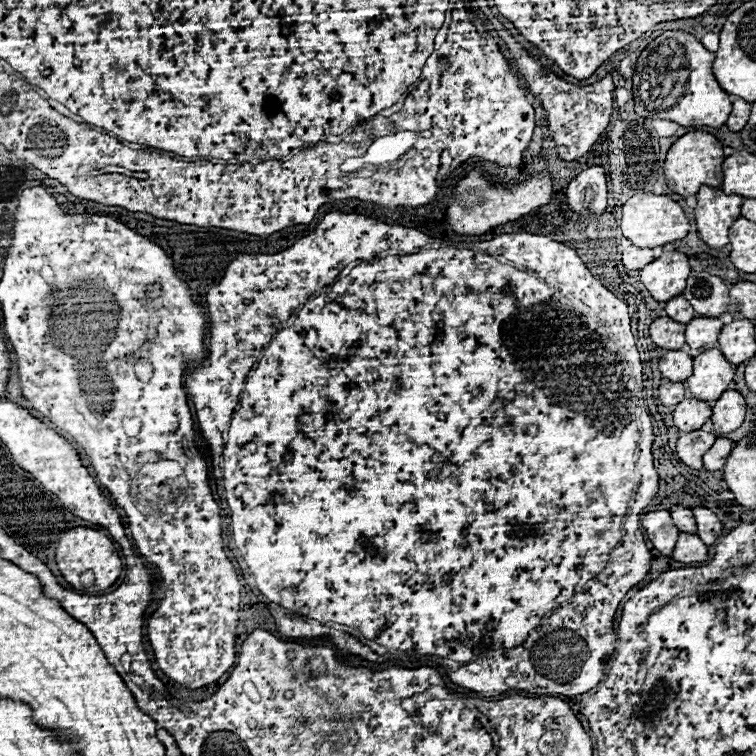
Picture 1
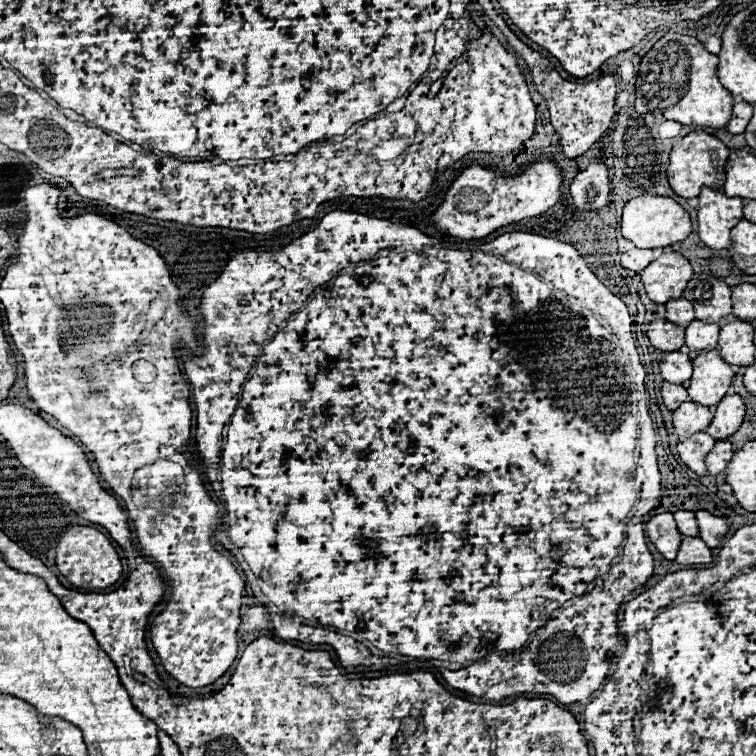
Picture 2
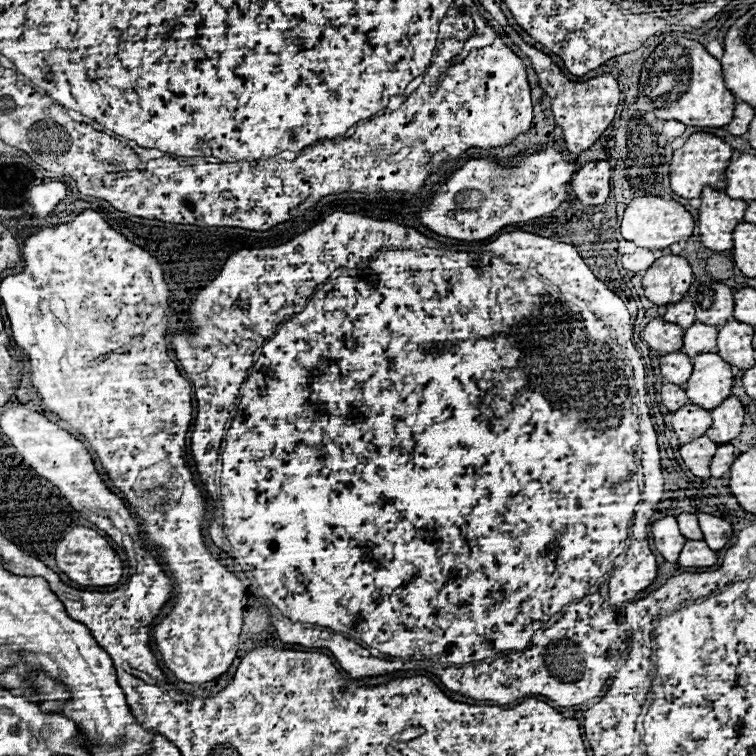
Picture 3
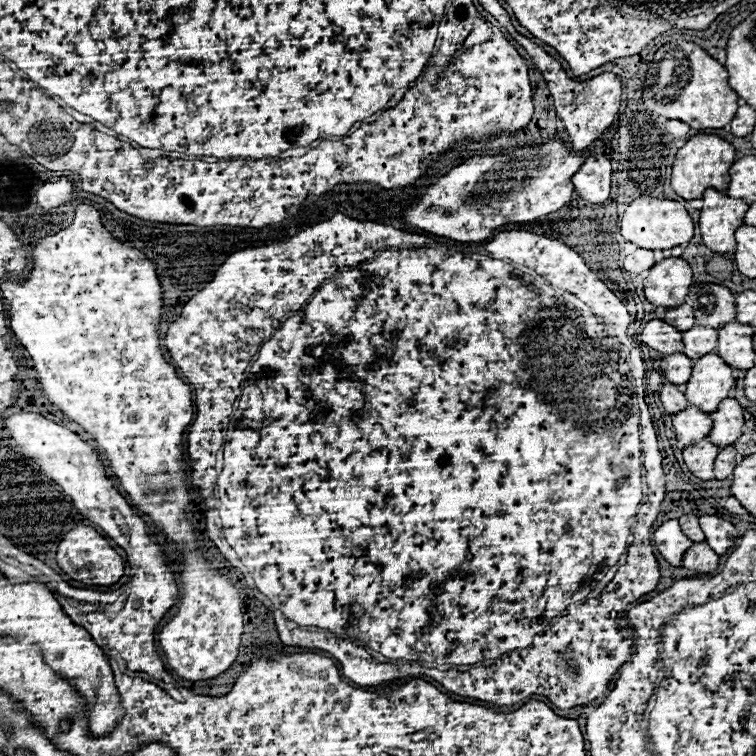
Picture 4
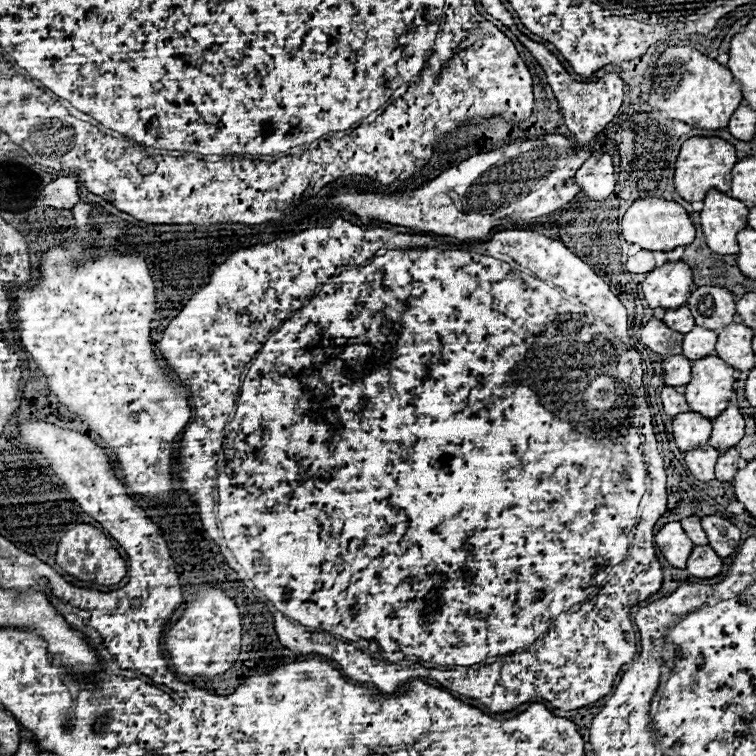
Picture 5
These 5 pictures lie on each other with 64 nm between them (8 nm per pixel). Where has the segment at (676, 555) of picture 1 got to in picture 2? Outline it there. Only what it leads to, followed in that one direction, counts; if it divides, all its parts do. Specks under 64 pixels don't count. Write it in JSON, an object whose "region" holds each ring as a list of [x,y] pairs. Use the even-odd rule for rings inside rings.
{"region":[[[682,536],[676,562],[678,564],[708,564],[712,562],[712,552],[700,538]]]}

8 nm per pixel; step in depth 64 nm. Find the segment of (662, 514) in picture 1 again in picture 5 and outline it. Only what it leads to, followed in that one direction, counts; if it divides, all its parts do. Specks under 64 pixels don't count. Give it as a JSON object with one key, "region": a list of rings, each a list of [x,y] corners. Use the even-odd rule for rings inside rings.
{"region":[[[668,522],[664,524],[656,534],[656,544],[664,558],[674,568],[686,568],[686,558],[690,554],[690,548],[694,548],[692,540],[682,530],[680,522]]]}

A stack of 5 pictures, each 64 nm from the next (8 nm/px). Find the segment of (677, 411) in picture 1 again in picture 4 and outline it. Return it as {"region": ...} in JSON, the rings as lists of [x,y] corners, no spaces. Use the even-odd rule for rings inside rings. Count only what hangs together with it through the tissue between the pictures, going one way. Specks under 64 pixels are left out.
{"region":[[[688,406],[686,410],[674,414],[672,424],[674,424],[676,438],[678,438],[678,448],[686,448],[708,436],[712,418],[706,412],[694,406]]]}

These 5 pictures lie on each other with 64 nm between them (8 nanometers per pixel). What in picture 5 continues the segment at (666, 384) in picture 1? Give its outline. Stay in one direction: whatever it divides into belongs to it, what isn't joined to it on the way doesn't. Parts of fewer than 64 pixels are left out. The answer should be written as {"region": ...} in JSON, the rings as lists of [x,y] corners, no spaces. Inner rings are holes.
{"region":[[[664,386],[660,398],[662,398],[662,404],[664,404],[666,414],[670,414],[670,416],[676,416],[676,414],[682,414],[682,412],[690,410],[688,404],[686,404],[684,394],[680,394],[674,386]]]}

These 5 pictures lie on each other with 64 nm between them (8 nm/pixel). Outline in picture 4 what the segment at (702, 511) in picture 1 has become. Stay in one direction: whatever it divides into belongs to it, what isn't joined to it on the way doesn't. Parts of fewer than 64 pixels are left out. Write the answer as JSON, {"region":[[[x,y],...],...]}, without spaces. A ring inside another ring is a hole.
{"region":[[[700,516],[700,528],[706,534],[706,544],[718,556],[726,554],[738,538],[738,530],[728,520],[722,520],[718,516]]]}

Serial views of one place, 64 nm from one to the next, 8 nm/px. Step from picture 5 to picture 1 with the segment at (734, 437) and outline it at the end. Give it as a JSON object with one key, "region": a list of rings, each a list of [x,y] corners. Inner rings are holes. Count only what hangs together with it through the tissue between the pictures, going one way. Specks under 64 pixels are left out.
{"region":[[[726,390],[712,406],[712,424],[714,434],[722,436],[734,432],[744,422],[747,405],[744,396],[738,390]]]}

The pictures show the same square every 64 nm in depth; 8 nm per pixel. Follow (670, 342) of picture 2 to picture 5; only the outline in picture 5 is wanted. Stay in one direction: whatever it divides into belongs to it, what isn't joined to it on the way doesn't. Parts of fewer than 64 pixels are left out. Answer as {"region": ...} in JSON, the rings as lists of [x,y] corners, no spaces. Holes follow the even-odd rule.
{"region":[[[650,320],[644,328],[642,328],[642,342],[664,356],[670,354],[682,354],[682,334],[670,330],[662,320]]]}

